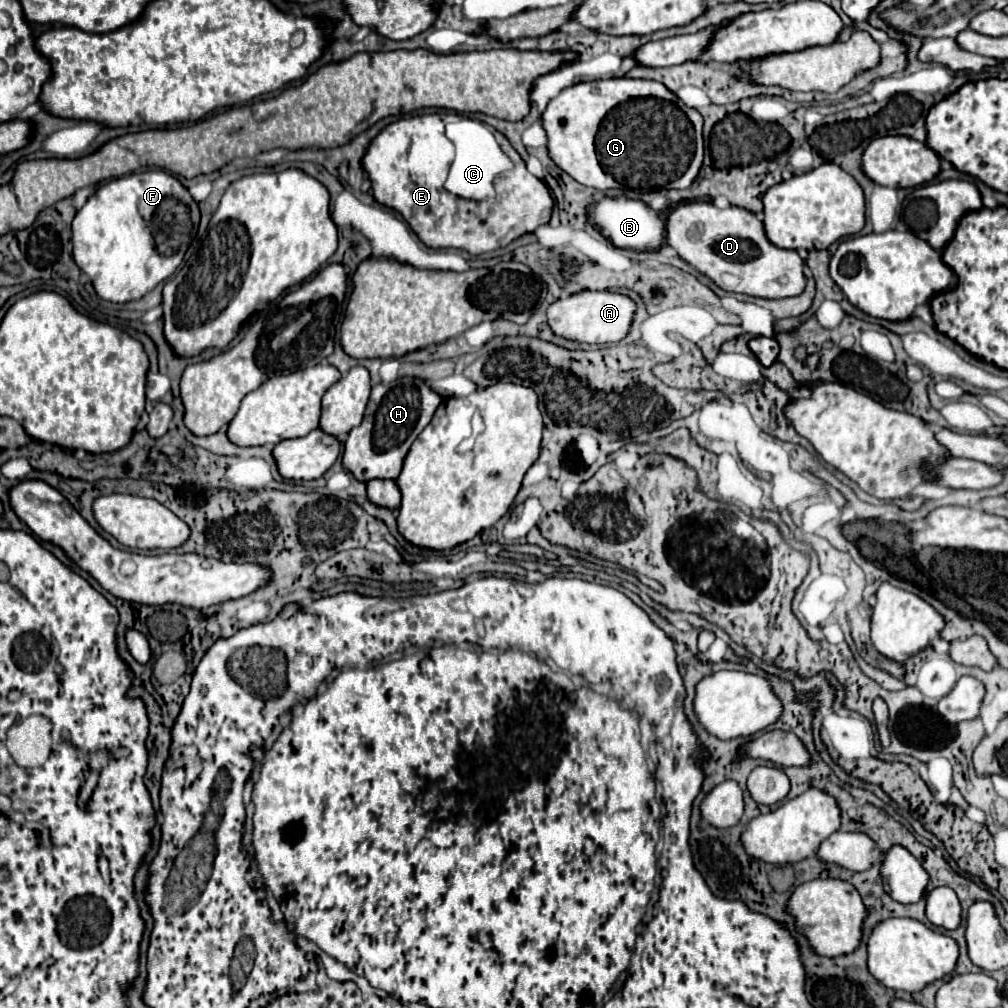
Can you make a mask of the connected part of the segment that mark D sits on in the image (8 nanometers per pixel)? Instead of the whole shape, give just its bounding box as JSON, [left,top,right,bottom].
[666,202,806,298]

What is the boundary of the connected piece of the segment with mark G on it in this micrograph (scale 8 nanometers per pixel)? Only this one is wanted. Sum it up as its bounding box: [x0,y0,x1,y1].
[542,78,704,190]

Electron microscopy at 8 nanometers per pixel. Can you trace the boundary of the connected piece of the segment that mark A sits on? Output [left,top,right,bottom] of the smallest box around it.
[548,290,636,344]

